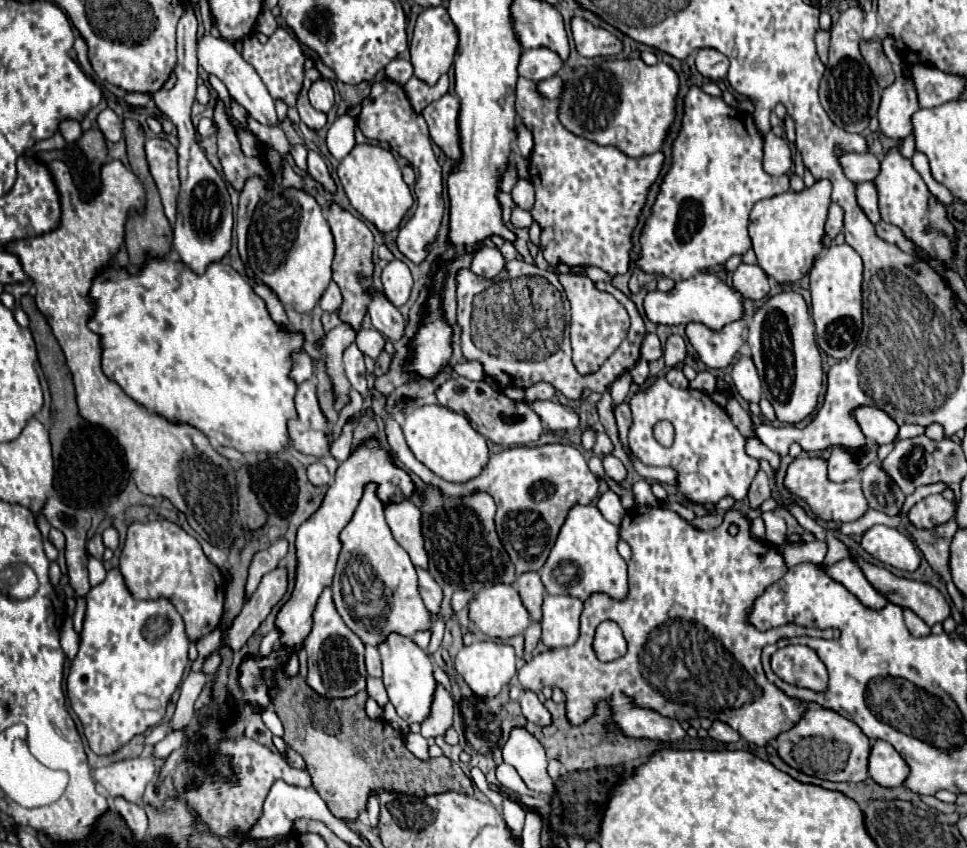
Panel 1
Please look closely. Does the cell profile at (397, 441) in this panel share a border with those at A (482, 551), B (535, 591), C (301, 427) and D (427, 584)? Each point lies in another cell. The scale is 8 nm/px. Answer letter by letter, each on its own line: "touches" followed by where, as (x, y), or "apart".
A: touches (494, 517)
B: touches (527, 571)
C: apart
D: apart

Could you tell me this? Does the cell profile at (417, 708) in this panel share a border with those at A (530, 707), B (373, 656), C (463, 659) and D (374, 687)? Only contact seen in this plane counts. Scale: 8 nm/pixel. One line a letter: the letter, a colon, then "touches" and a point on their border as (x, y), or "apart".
A: apart
B: touches (380, 661)
C: apart
D: touches (385, 689)

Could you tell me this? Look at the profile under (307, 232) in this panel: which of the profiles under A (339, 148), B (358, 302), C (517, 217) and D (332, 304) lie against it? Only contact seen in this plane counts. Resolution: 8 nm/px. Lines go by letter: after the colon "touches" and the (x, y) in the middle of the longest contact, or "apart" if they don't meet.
A: apart
B: touches (334, 245)
C: apart
D: touches (325, 291)

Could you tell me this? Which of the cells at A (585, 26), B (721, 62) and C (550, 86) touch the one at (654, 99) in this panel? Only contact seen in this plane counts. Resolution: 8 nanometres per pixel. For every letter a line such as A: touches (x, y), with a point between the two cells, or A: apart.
A: touches (604, 57)
B: apart
C: touches (562, 90)

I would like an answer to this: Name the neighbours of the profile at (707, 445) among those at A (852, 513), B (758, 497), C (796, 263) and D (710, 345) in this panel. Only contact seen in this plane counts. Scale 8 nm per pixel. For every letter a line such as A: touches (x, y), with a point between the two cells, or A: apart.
A: apart
B: touches (751, 482)
C: apart
D: apart

